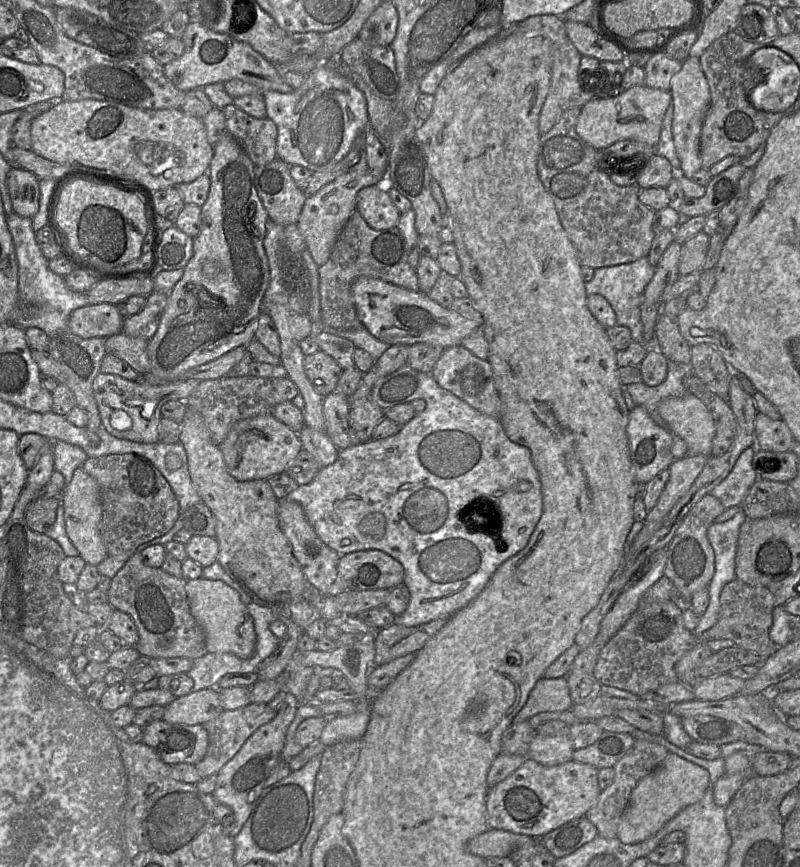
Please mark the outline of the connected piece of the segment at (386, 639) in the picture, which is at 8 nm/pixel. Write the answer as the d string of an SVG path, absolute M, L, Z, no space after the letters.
M440 618L426 624L406 627L397 622L374 634L375 666L384 665L407 654L416 654L448 622Z

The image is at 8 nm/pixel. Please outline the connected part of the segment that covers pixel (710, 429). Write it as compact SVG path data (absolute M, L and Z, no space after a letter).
M690 392L682 397L665 398L658 404L658 412L666 422L668 429L685 441L686 456L712 456L712 442L716 427L711 412L699 398Z

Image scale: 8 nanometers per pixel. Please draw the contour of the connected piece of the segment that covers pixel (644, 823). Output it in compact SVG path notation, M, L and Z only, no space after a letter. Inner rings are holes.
M668 752L663 762L643 777L631 793L628 806L618 827L618 839L624 844L637 844L653 836L685 807L698 802L710 783L709 772L674 753Z

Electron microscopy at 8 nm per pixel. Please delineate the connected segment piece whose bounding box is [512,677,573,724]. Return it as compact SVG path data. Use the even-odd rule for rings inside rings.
M566 677L541 678L529 694L524 707L515 715L512 724L529 720L541 712L562 712L571 709L573 701Z

